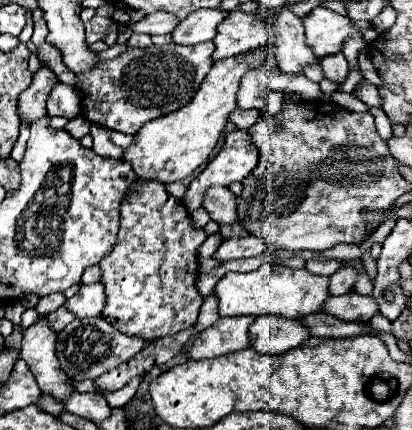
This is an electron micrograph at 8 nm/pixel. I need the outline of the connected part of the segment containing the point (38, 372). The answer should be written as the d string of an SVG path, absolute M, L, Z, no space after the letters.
M39 318L31 328L23 330L21 358L31 368L33 376L41 392L49 392L55 400L63 402L71 392L71 378L59 368L59 360L55 356L55 340L57 334L47 326L47 318Z

